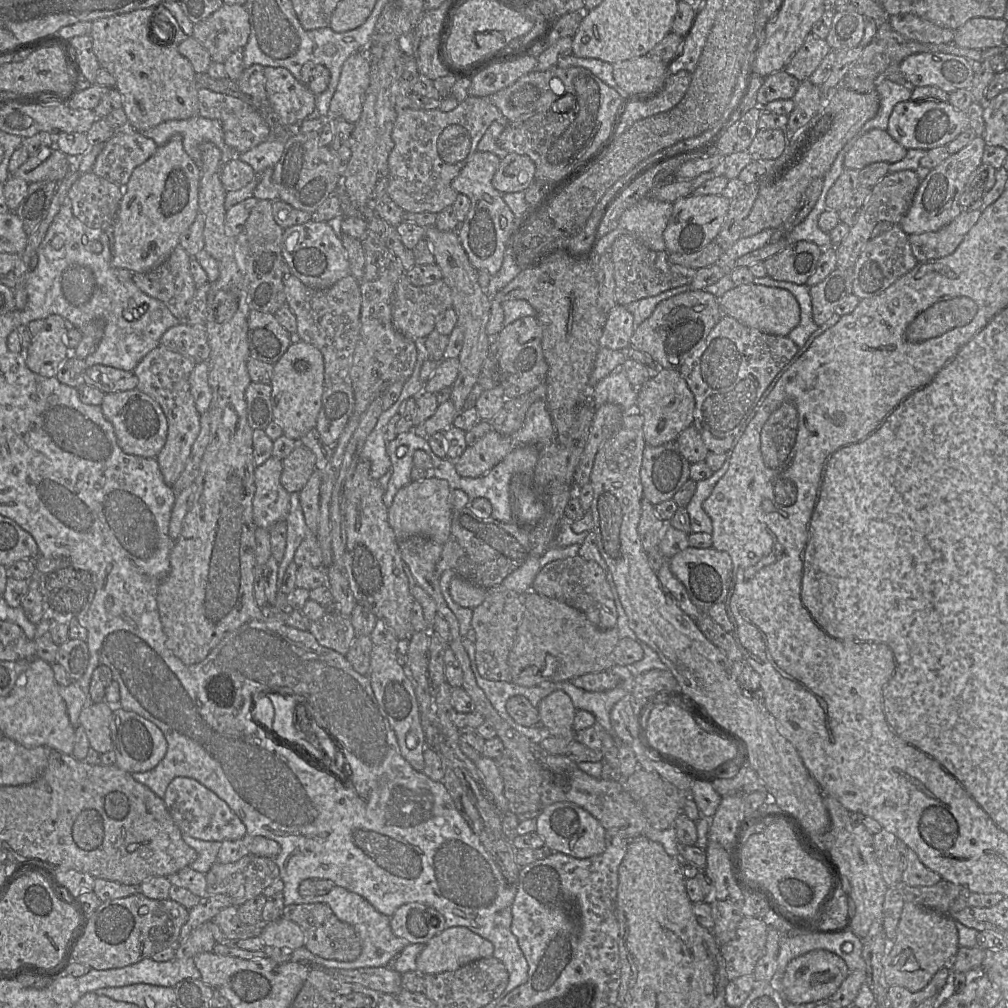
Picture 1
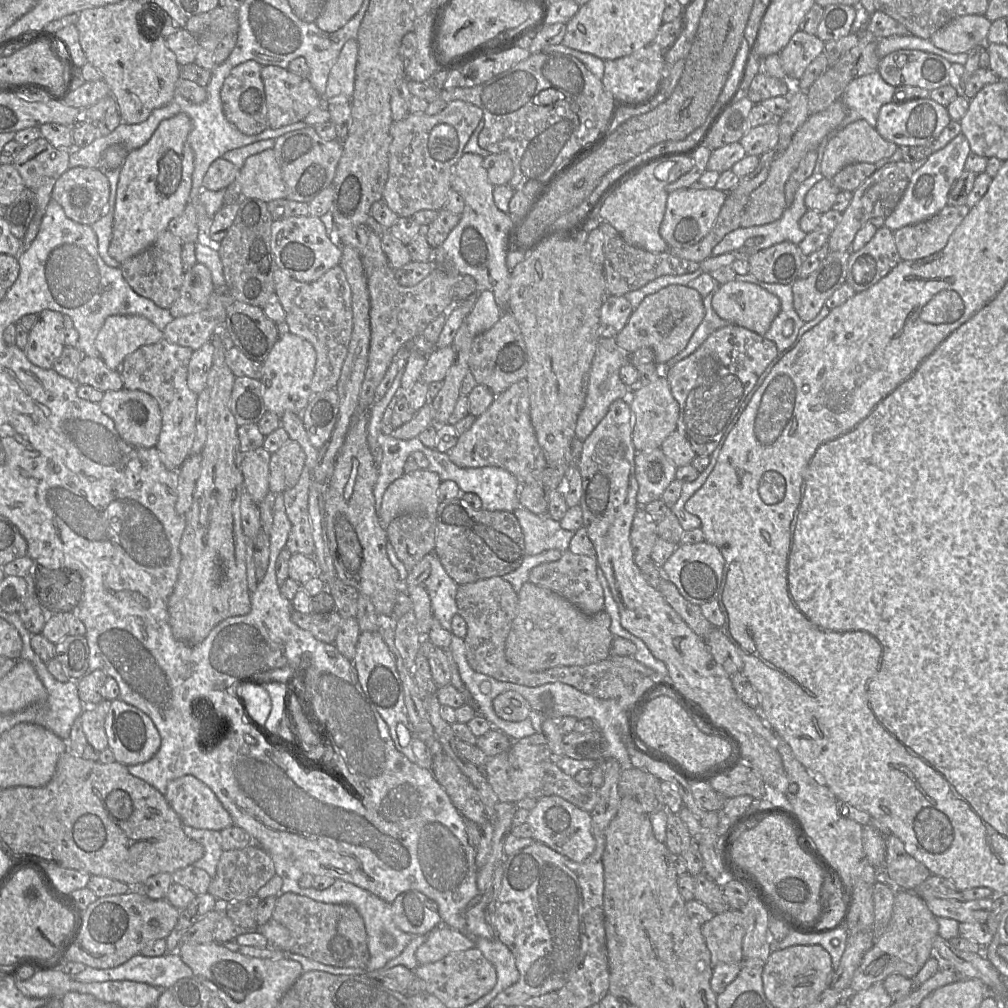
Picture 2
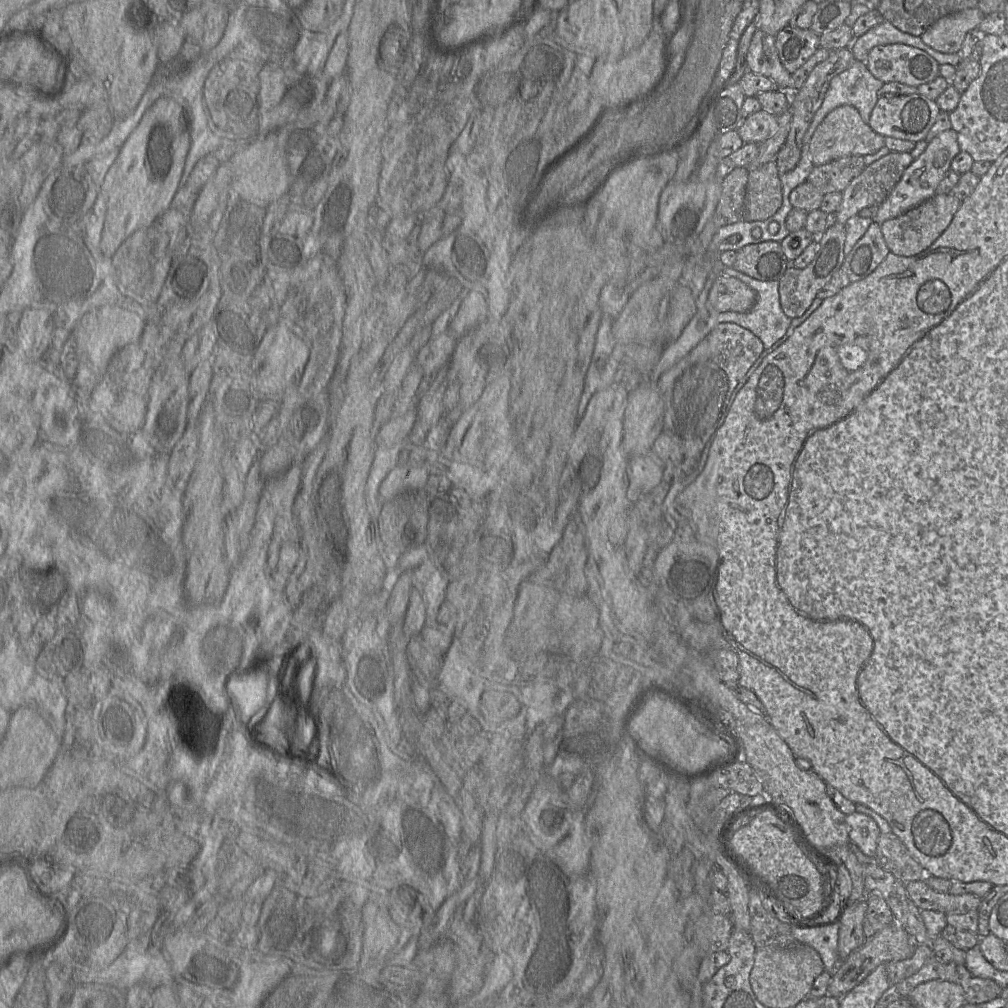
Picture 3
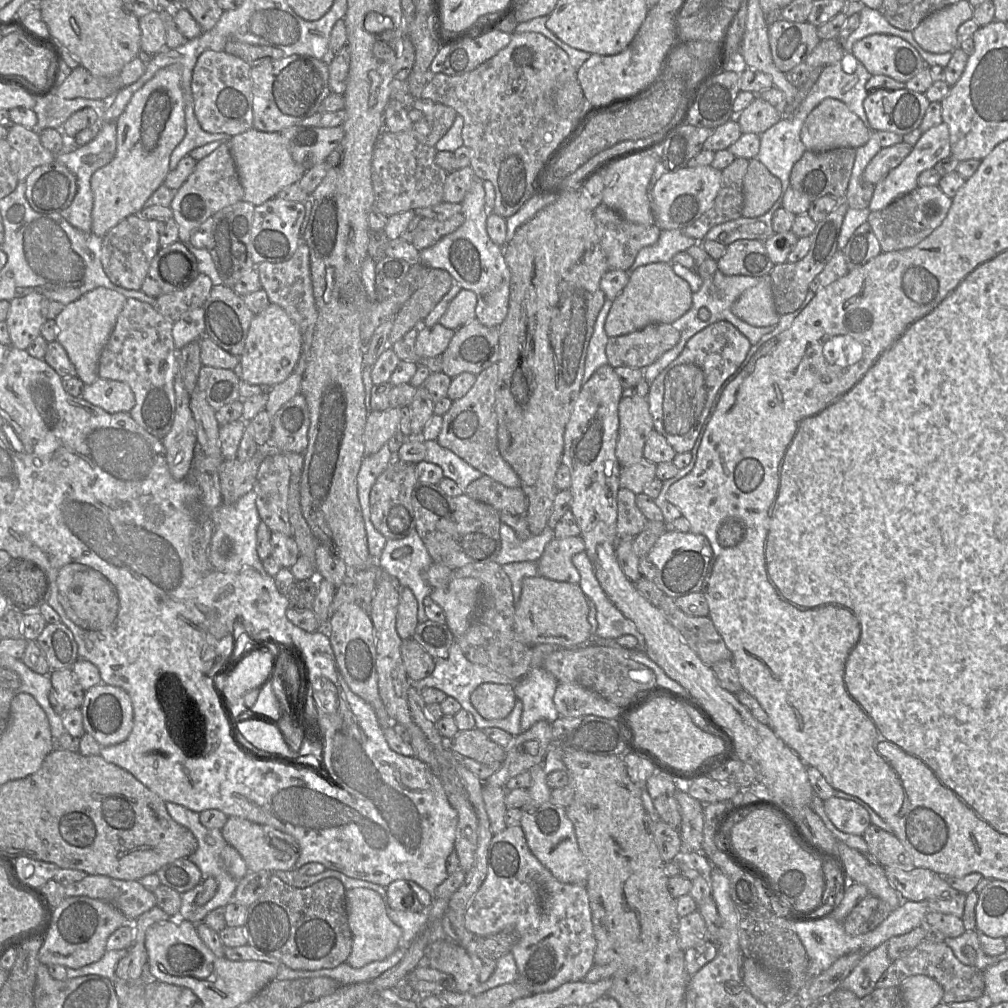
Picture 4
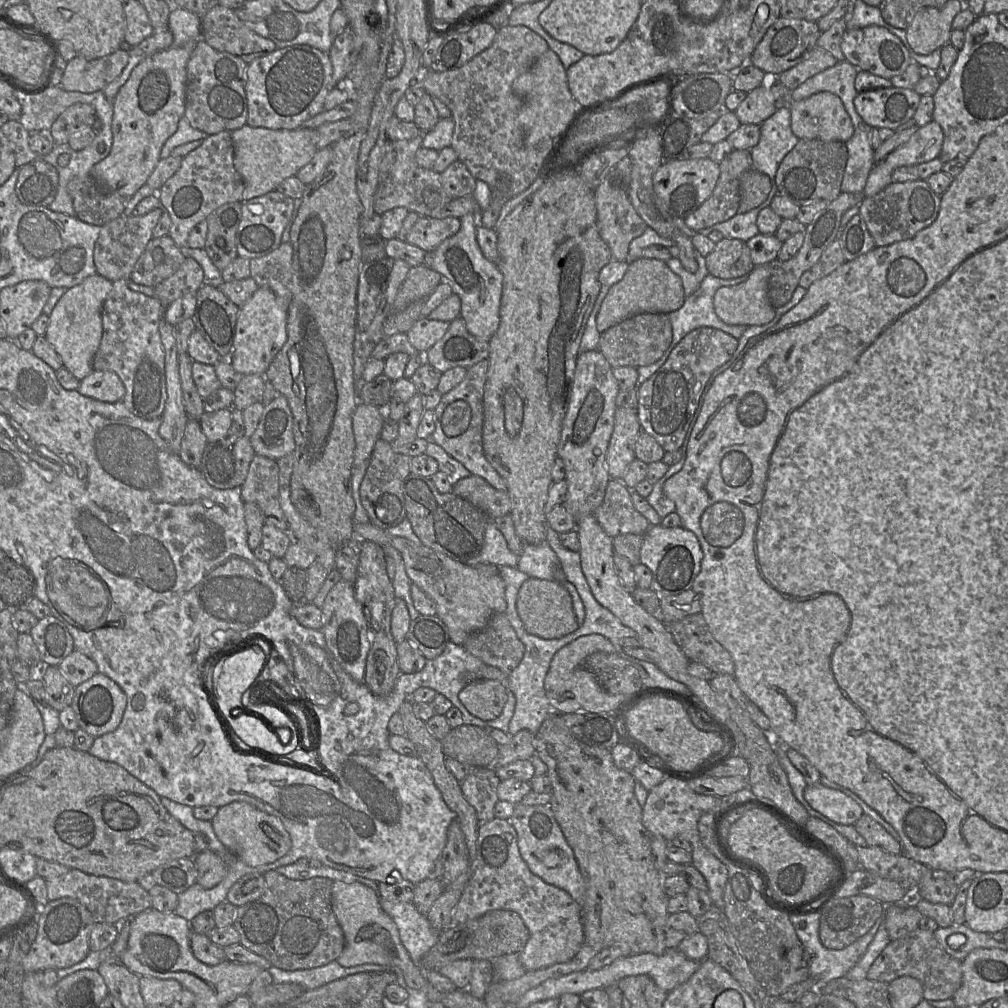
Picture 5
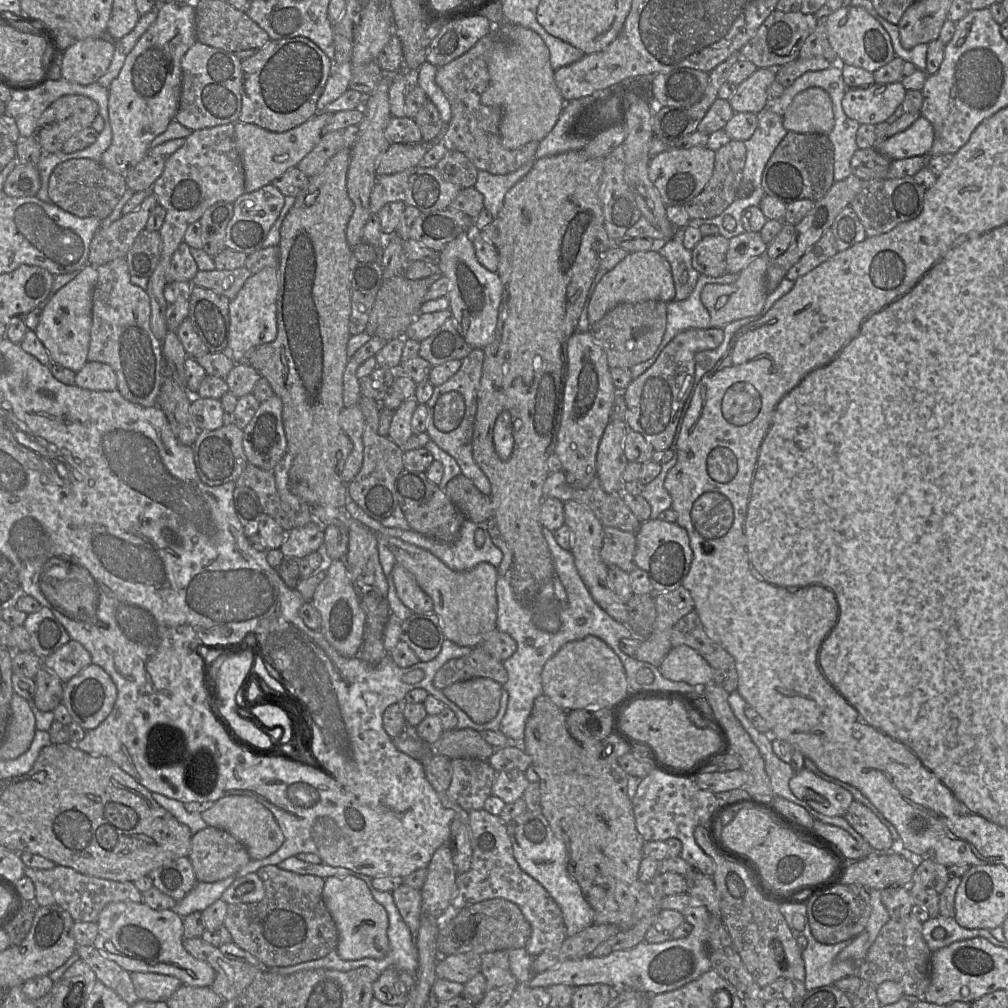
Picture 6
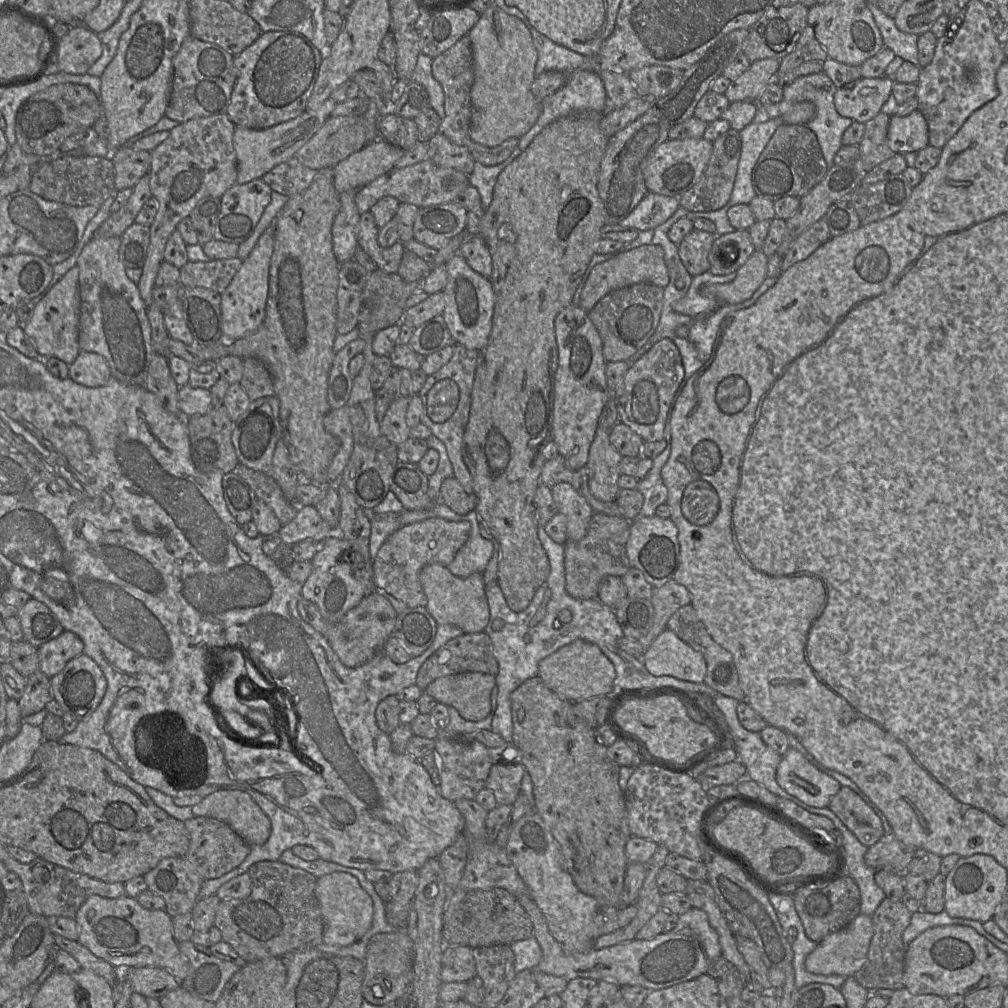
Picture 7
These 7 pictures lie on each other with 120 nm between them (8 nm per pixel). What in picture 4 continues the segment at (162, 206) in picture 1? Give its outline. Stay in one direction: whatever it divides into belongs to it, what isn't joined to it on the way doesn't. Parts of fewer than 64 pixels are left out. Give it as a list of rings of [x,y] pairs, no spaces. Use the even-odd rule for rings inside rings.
[[[178,65],[160,69],[138,89],[125,110],[115,122],[116,153],[113,160],[96,170],[90,180],[94,197],[92,210],[92,233],[102,238],[124,218],[137,215],[149,197],[164,183],[170,171],[170,157],[173,150],[186,134],[184,95],[181,88],[181,71]]]

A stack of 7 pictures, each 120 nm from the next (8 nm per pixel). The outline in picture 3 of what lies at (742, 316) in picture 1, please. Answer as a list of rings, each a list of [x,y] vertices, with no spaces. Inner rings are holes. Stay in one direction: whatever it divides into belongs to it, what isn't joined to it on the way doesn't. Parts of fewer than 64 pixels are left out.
[[[719,275],[709,291],[708,302],[719,312],[747,312],[756,302],[756,292],[737,278]]]

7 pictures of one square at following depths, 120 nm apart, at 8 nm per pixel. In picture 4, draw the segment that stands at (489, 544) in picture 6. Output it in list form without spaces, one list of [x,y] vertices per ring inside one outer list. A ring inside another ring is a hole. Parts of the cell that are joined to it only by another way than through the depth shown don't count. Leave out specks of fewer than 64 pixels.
[[[501,523],[500,538],[501,550],[495,562],[505,565],[513,562],[538,562],[555,534],[552,528],[546,527],[541,534],[520,540],[510,526]]]

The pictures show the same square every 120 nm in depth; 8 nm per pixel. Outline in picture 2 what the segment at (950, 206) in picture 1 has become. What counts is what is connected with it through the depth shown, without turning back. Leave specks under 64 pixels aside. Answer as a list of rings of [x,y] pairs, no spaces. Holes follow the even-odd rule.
[[[960,133],[944,148],[932,153],[923,165],[914,171],[910,182],[894,211],[884,219],[893,232],[904,226],[927,220],[948,205],[948,194],[953,182],[965,170],[965,162],[971,153],[967,138]]]

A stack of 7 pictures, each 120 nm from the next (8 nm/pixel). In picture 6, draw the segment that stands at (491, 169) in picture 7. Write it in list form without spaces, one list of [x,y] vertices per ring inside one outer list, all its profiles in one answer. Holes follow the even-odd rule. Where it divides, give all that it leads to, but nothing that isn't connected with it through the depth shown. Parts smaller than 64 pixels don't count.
[[[533,162],[527,163],[505,175],[493,175],[489,172],[478,170],[474,188],[483,196],[483,208],[495,218],[503,204],[508,190],[520,181],[532,168]]]

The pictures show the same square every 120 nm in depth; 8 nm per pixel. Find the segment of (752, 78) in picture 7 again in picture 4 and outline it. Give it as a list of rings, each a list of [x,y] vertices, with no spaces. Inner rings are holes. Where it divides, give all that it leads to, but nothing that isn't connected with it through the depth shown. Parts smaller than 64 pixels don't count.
[[[756,95],[752,103],[740,114],[736,114],[742,133],[761,135],[774,124],[778,123],[782,114],[769,102]]]

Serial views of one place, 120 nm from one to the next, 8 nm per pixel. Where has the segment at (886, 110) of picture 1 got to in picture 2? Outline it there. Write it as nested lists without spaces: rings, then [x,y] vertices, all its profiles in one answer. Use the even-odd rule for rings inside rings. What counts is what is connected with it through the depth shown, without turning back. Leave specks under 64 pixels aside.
[[[878,72],[855,78],[841,96],[847,113],[840,126],[864,119],[875,128],[881,106],[894,101],[894,92],[895,87],[886,83]]]

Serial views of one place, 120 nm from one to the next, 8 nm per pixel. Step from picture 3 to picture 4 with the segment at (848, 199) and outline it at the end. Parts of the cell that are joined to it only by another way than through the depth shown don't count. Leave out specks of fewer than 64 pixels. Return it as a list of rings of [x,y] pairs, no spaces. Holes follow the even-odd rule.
[[[904,141],[889,147],[882,147],[866,166],[863,173],[864,182],[875,186],[897,167],[911,150],[912,146]]]

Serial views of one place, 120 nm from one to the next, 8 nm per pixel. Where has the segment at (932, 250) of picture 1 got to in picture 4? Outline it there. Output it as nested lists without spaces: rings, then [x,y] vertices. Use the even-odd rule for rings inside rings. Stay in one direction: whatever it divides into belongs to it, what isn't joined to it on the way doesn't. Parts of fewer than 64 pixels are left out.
[[[938,186],[917,187],[881,210],[870,211],[867,222],[877,237],[882,252],[911,248],[930,235],[944,220],[952,199]]]

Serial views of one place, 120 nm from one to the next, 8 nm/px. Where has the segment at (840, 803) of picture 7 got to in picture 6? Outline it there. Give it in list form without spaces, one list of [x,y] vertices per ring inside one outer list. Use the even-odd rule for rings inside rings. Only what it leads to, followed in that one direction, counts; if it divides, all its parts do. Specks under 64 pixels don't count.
[[[854,799],[843,817],[874,851],[894,849],[894,841],[888,828],[862,803]]]

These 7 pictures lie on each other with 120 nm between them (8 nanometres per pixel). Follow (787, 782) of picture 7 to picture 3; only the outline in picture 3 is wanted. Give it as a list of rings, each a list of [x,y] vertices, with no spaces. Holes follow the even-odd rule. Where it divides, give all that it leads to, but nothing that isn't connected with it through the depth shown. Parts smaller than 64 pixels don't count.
[[[855,811],[846,815],[850,842],[863,854],[874,858],[881,831],[877,823],[868,815]]]

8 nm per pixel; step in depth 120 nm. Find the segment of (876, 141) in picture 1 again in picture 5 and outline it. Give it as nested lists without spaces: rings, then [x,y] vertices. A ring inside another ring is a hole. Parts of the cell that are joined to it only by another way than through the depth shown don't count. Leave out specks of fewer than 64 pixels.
[[[818,92],[794,101],[790,107],[791,129],[799,139],[847,142],[854,133],[853,123],[841,99],[831,92]]]

